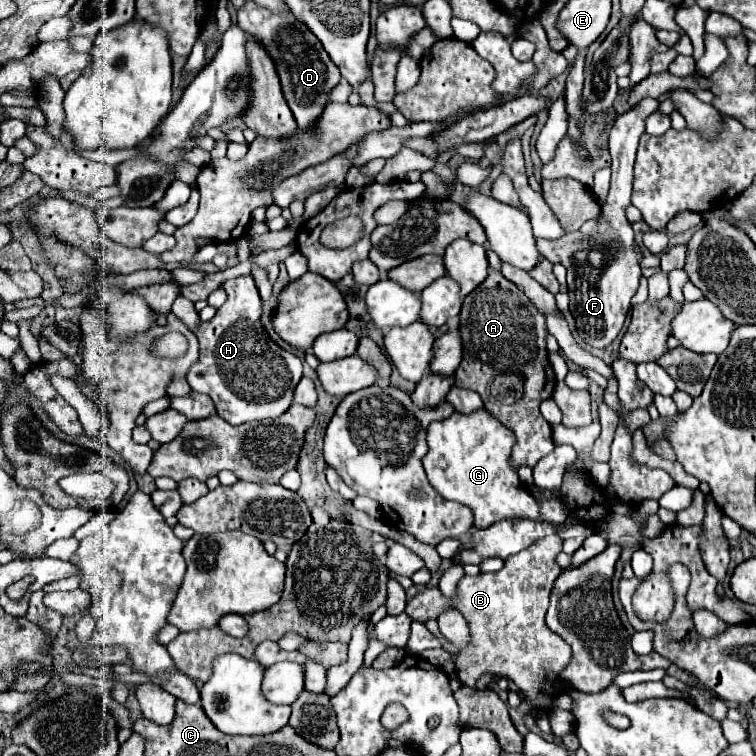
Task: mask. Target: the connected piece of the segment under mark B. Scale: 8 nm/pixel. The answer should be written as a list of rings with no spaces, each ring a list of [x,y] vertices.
[[[547,536],[525,548],[523,552],[509,556],[505,566],[493,574],[463,576],[457,586],[457,598],[445,600],[439,588],[425,588],[405,608],[413,620],[437,618],[447,606],[457,608],[471,630],[471,646],[457,658],[457,678],[475,688],[481,674],[491,672],[495,676],[511,678],[531,706],[549,706],[559,694],[557,676],[571,660],[571,648],[551,632],[545,624],[545,612],[549,606],[549,592],[563,568],[557,564],[563,540],[559,536]]]

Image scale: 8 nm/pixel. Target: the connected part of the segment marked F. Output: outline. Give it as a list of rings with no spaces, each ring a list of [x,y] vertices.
[[[643,98],[633,110],[619,116],[609,132],[609,152],[611,152],[611,190],[603,204],[603,214],[599,218],[599,228],[593,236],[581,236],[573,232],[563,240],[563,244],[551,244],[551,240],[535,240],[541,256],[553,264],[561,262],[567,268],[569,286],[569,310],[577,322],[579,336],[595,346],[609,346],[623,328],[627,312],[631,308],[631,298],[639,288],[641,268],[639,254],[633,248],[633,228],[625,216],[627,206],[631,206],[633,190],[633,164],[639,144],[639,136],[645,132],[645,118],[659,106],[653,98]]]

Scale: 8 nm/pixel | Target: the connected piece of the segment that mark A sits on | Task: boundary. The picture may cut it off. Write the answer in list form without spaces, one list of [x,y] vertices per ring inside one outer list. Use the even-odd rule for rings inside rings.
[[[489,268],[487,280],[475,288],[475,292],[465,296],[459,318],[465,356],[453,374],[455,384],[459,388],[475,390],[485,402],[485,410],[503,426],[513,430],[517,444],[511,462],[517,468],[523,464],[533,468],[555,448],[551,426],[539,412],[539,404],[551,398],[555,388],[555,374],[547,360],[545,348],[545,318],[535,310],[527,296],[519,292],[515,284],[511,284],[507,278],[503,278],[501,272],[493,268]],[[509,374],[515,374],[523,380],[523,390],[493,390],[493,378]]]

